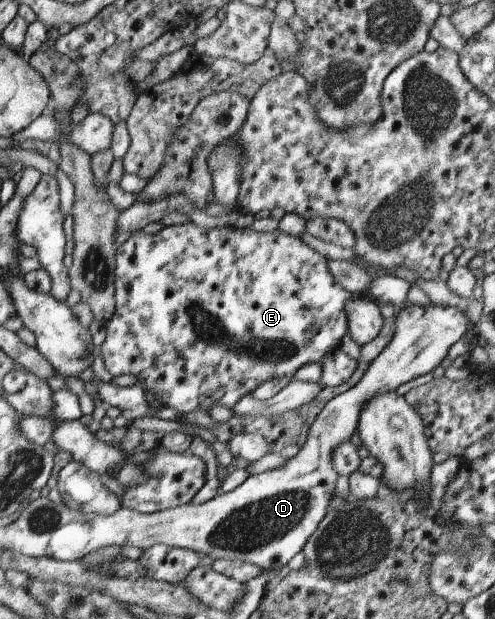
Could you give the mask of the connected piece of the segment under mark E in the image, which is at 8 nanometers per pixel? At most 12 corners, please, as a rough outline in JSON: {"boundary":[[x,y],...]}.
{"boundary":[[186,222],[115,249],[99,353],[178,415],[347,334],[301,239]]}

